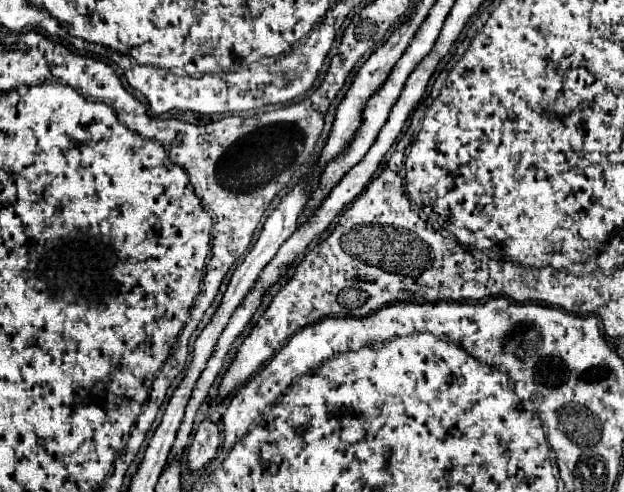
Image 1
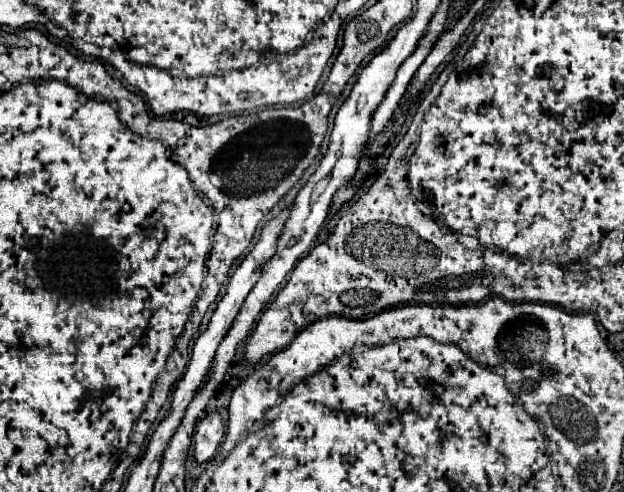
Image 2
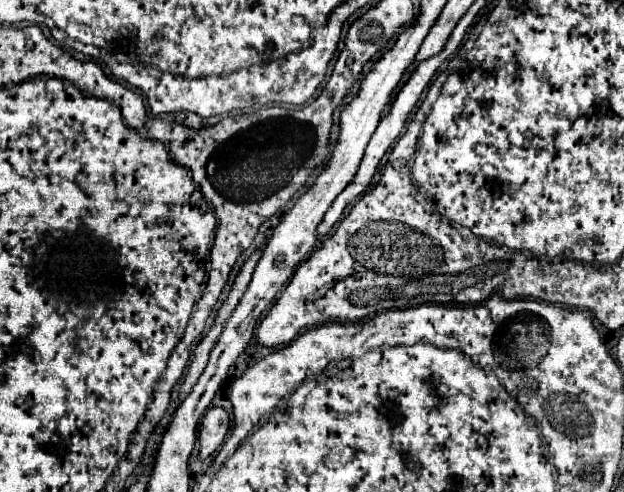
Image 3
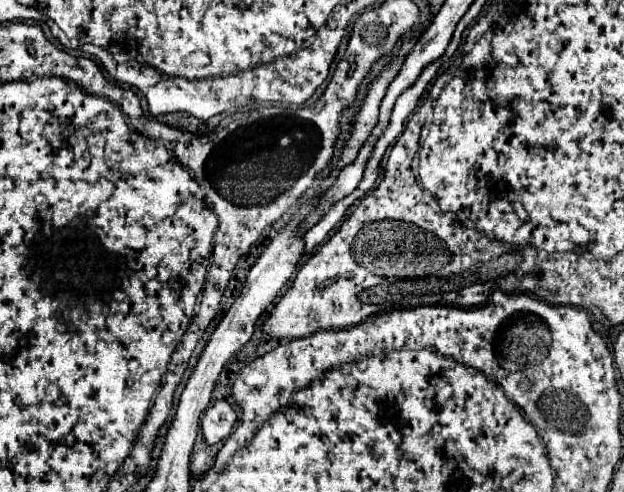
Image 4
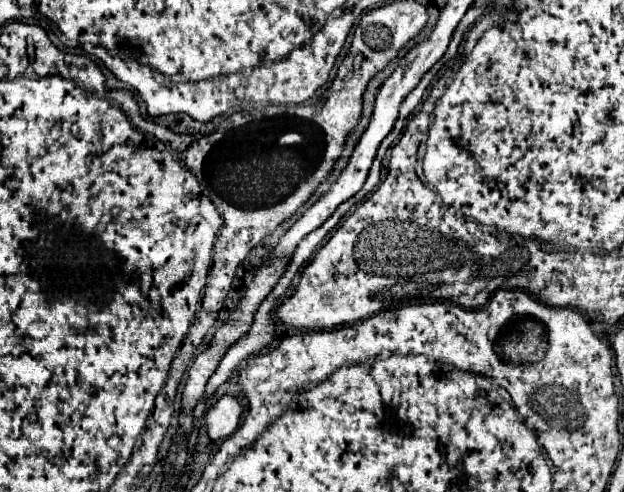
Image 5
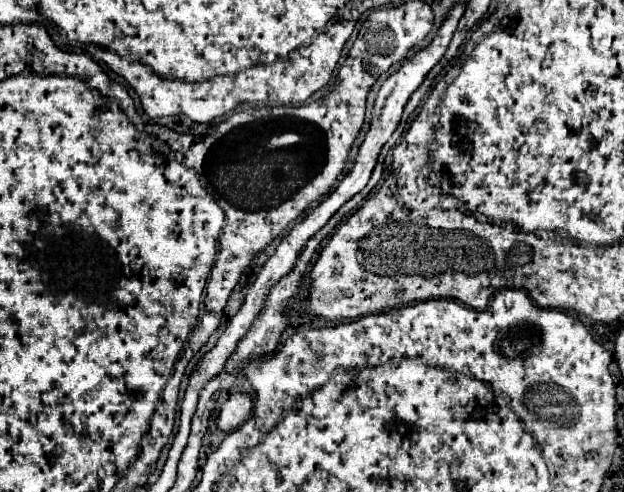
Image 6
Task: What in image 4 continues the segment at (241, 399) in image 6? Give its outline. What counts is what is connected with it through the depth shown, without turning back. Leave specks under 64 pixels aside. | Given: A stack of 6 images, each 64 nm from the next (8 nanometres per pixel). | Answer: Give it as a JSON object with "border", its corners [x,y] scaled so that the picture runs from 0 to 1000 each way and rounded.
{"border":[[[365,813],[343,817],[324,846],[324,882],[333,907],[362,894],[378,862],[378,837]]]}

